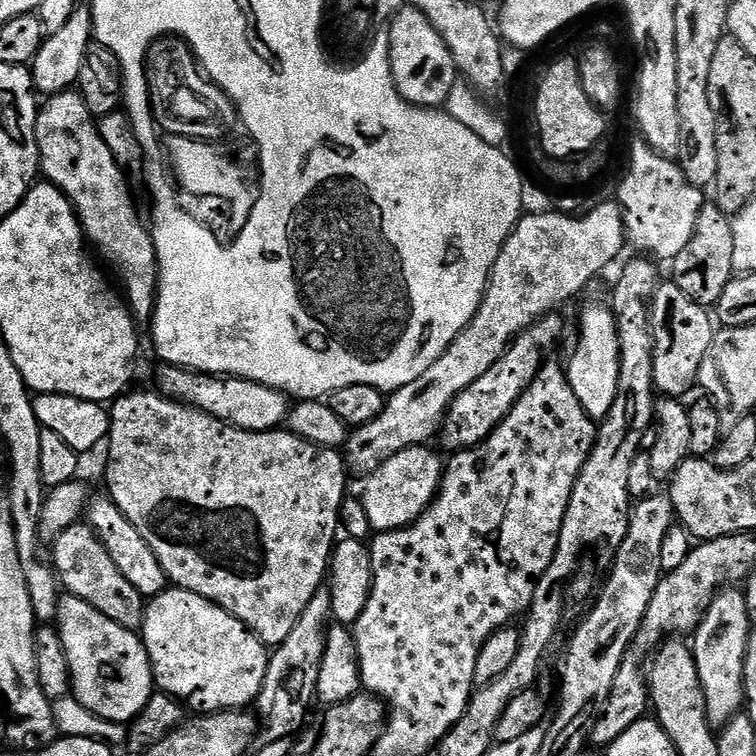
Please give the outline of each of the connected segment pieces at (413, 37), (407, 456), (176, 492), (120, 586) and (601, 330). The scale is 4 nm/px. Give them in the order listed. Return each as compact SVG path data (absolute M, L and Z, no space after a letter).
M407 6L392 17L386 31L392 77L400 97L419 108L439 109L444 106L451 88L458 82L458 73L446 42L442 42L442 34L430 26L426 14Z
M431 447L407 448L394 454L389 460L371 472L363 481L364 516L373 533L389 532L405 528L421 516L436 499L440 490L442 460L431 452Z
M159 390L153 392L125 391L110 404L110 423L108 425L108 492L107 495L126 514L126 518L146 538L150 550L158 558L162 570L166 570L169 581L177 588L185 588L210 602L214 602L222 610L226 610L234 618L238 618L266 646L275 646L286 642L290 630L302 618L302 610L306 610L306 602L321 591L328 575L328 561L332 559L332 549L337 543L336 527L340 524L340 507L344 504L344 487L350 481L346 471L346 461L337 449L319 448L308 440L298 438L287 430L271 432L247 432L235 428L232 424L222 422L210 414L189 404L172 400Z
M87 523L72 524L59 532L51 544L50 563L67 595L82 598L82 602L90 602L94 610L106 614L106 618L110 618L110 622L118 622L118 626L133 630L143 629L145 597L140 596L138 590L130 586L130 582L126 582L122 570L114 566L114 558L106 554L106 546L102 546L102 542Z
M592 304L580 316L580 341L572 352L572 361L566 364L568 381L574 390L574 398L586 410L586 414L597 422L604 420L610 414L610 406L614 406L614 394L618 394L618 374L620 373L620 348L618 346L618 332L616 330L616 317L611 307Z

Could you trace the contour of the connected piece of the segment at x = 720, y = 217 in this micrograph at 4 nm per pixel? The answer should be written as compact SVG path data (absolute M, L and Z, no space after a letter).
M705 202L697 216L693 238L682 249L676 259L671 261L671 279L694 302L705 306L714 306L722 298L722 290L732 280L734 266L734 230L732 220L714 202Z

